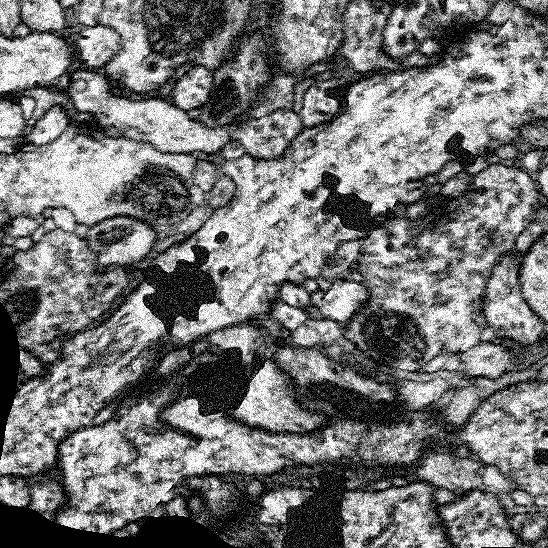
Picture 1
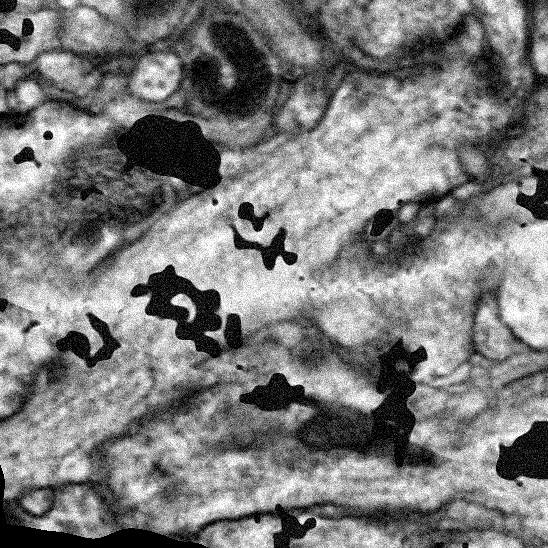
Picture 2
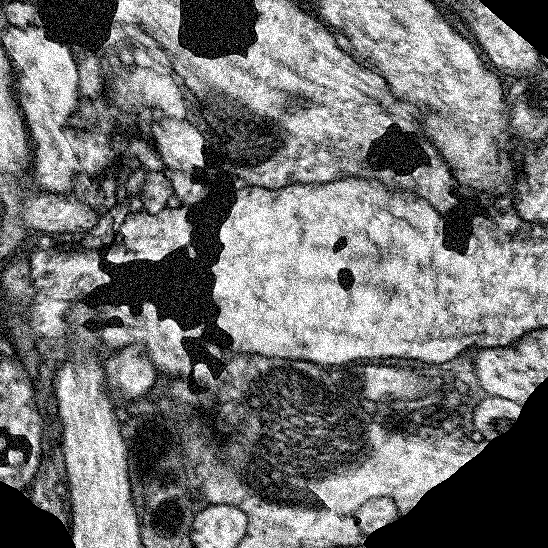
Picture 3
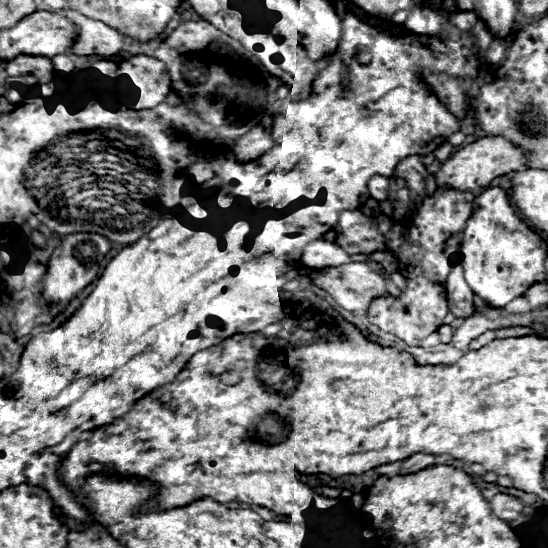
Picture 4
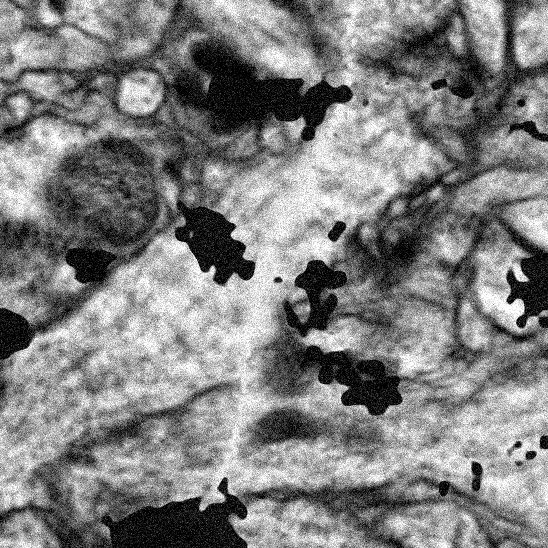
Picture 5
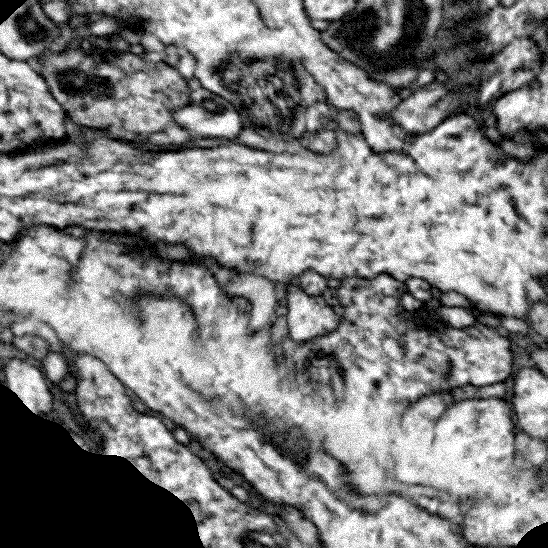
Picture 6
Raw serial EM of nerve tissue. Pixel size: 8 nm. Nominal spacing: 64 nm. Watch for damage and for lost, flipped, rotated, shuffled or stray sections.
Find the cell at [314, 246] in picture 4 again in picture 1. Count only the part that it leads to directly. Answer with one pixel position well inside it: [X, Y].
[291, 295]

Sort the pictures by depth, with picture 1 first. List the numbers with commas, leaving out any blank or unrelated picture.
1, 6, 2, 5, 4, 3

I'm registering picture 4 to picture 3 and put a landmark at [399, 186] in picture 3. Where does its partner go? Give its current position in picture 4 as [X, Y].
[141, 411]

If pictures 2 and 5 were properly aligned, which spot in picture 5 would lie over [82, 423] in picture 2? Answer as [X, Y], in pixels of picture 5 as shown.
[22, 445]

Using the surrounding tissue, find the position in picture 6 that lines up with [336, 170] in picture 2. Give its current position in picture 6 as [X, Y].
[417, 223]

